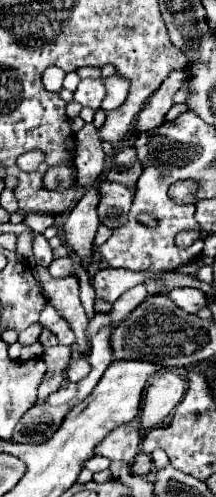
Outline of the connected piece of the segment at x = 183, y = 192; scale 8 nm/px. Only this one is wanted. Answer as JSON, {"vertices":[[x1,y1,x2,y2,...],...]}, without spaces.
{"vertices":[[179,181,179,183,171,185,169,197,173,201,179,201,179,203,195,201,195,189,199,189,199,183,197,181]]}

